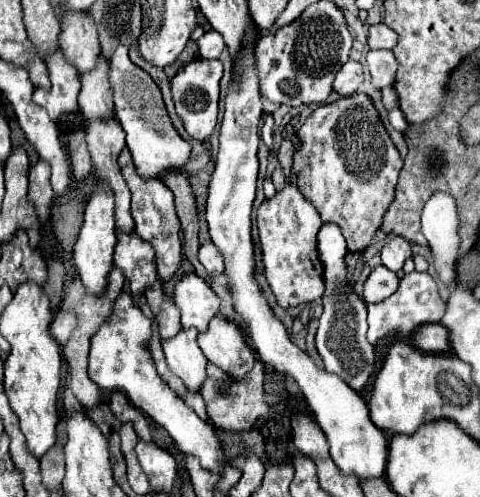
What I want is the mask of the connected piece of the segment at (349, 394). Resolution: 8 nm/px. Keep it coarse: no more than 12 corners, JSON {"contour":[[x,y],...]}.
{"contour":[[255,44],[237,52],[207,224],[267,366],[295,378],[343,474],[385,474],[367,402],[295,346],[253,278],[263,114]]}

